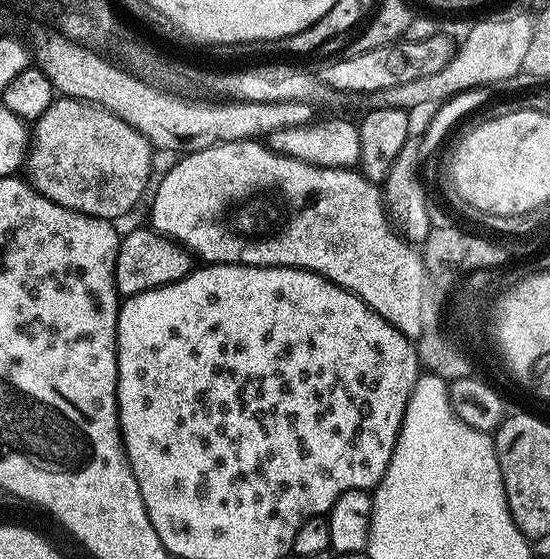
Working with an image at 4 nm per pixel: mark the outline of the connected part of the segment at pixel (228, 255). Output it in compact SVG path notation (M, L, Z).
M254 139L230 141L222 145L214 145L210 149L189 151L181 154L180 159L160 179L160 184L151 192L152 195L152 223L151 230L165 239L182 247L197 260L205 264L210 263L245 263L251 267L297 267L303 271L313 271L328 282L354 293L370 309L374 309L390 325L394 325L404 335L418 334L424 318L430 313L430 301L426 297L426 281L424 271L420 271L420 259L416 259L417 248L400 234L388 217L384 205L384 196L377 184L370 182L359 170L347 167L319 167L310 165L306 161L298 161L294 157L277 155L263 142Z

